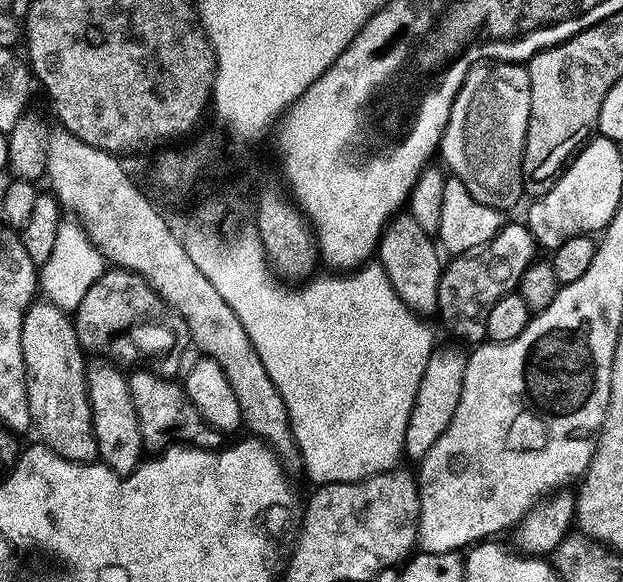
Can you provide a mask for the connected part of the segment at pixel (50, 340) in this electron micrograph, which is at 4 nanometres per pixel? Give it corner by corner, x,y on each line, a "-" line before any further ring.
45,299
35,300
31,306
28,307
26,316
23,318
22,323
22,355
23,355
23,365
25,366
26,372
26,395
27,401
30,406
30,415
32,419
33,428
37,430
39,435
39,440
44,443
45,446
51,448
52,451
58,453
63,459
72,460
75,463
86,463
93,462
97,458
97,439
94,437
94,427
93,427
93,415
92,407
89,404
88,399
88,383
87,383
87,361
83,347
77,339
75,322
71,319
71,316
61,310
60,307
53,305
51,302

